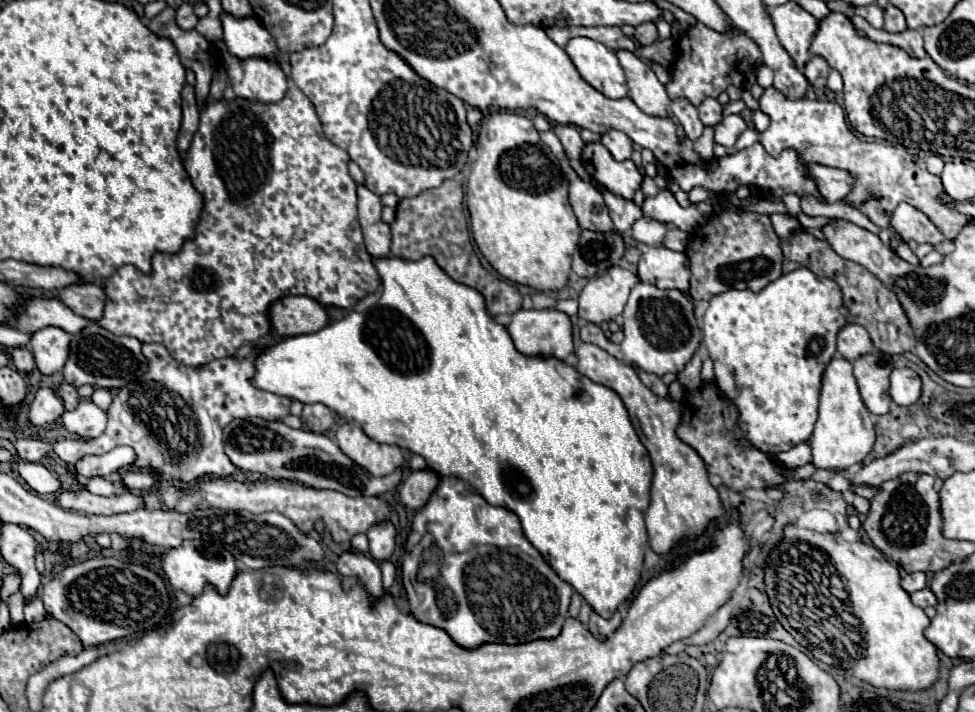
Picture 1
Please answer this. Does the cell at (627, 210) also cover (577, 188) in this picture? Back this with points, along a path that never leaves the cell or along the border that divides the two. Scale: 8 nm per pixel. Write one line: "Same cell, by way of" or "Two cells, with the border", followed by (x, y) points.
Two cells, with the border (602, 190), (602, 196), (606, 208), (609, 210), (611, 221), (613, 221), (614, 230)

